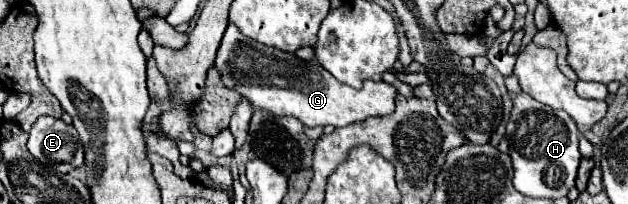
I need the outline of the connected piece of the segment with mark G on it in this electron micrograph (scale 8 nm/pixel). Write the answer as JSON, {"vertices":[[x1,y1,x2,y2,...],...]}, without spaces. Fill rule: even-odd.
{"vertices":[[235,25,227,27,215,65,223,85,243,95,255,109,269,111,277,117,297,117,307,127,345,127,371,115,389,115,397,95,395,87,381,79,365,81,361,89,351,89,351,85,331,77,317,61,303,61,293,53,251,41]]}

